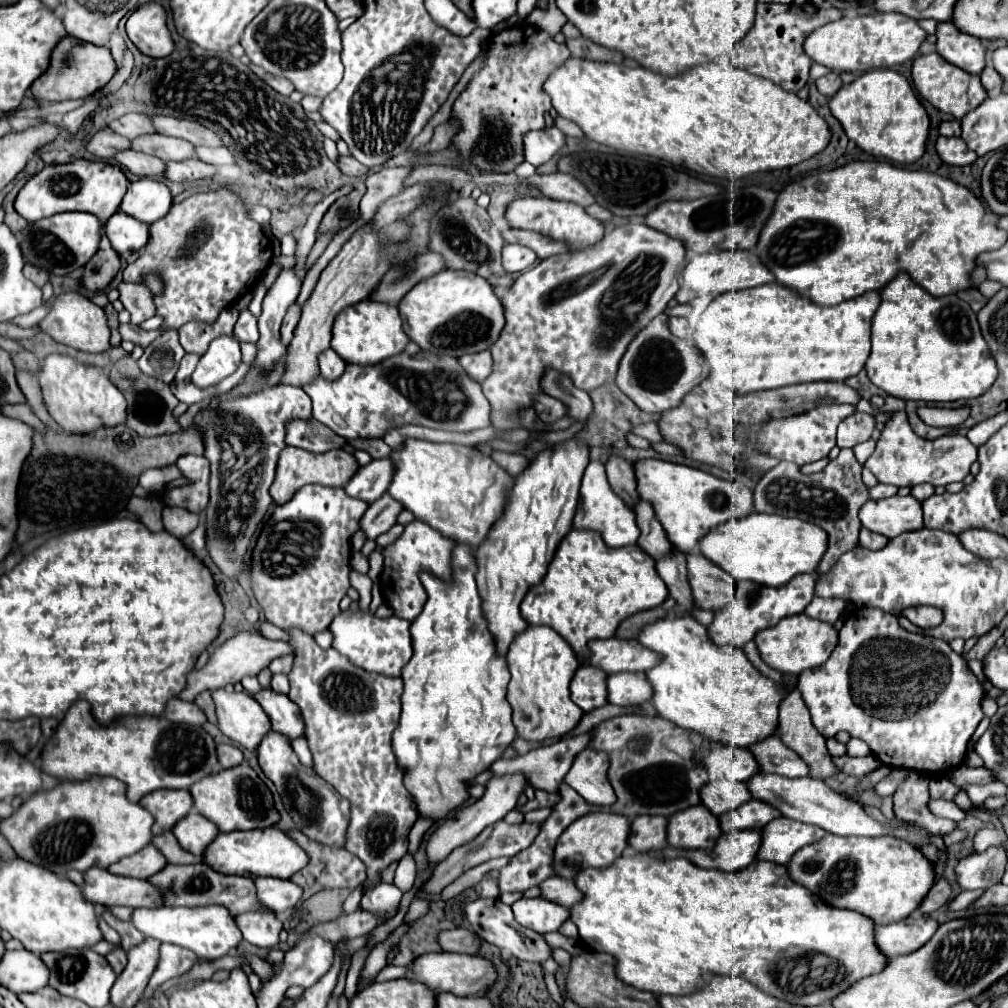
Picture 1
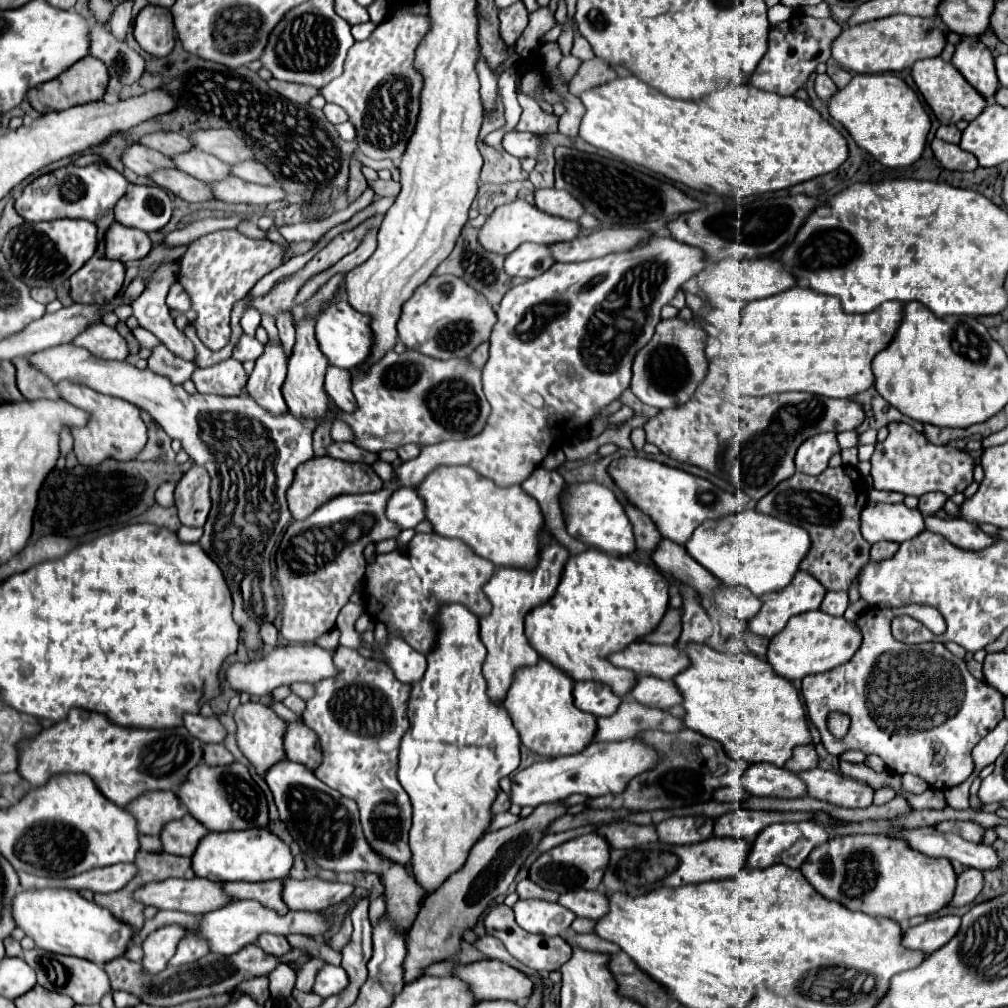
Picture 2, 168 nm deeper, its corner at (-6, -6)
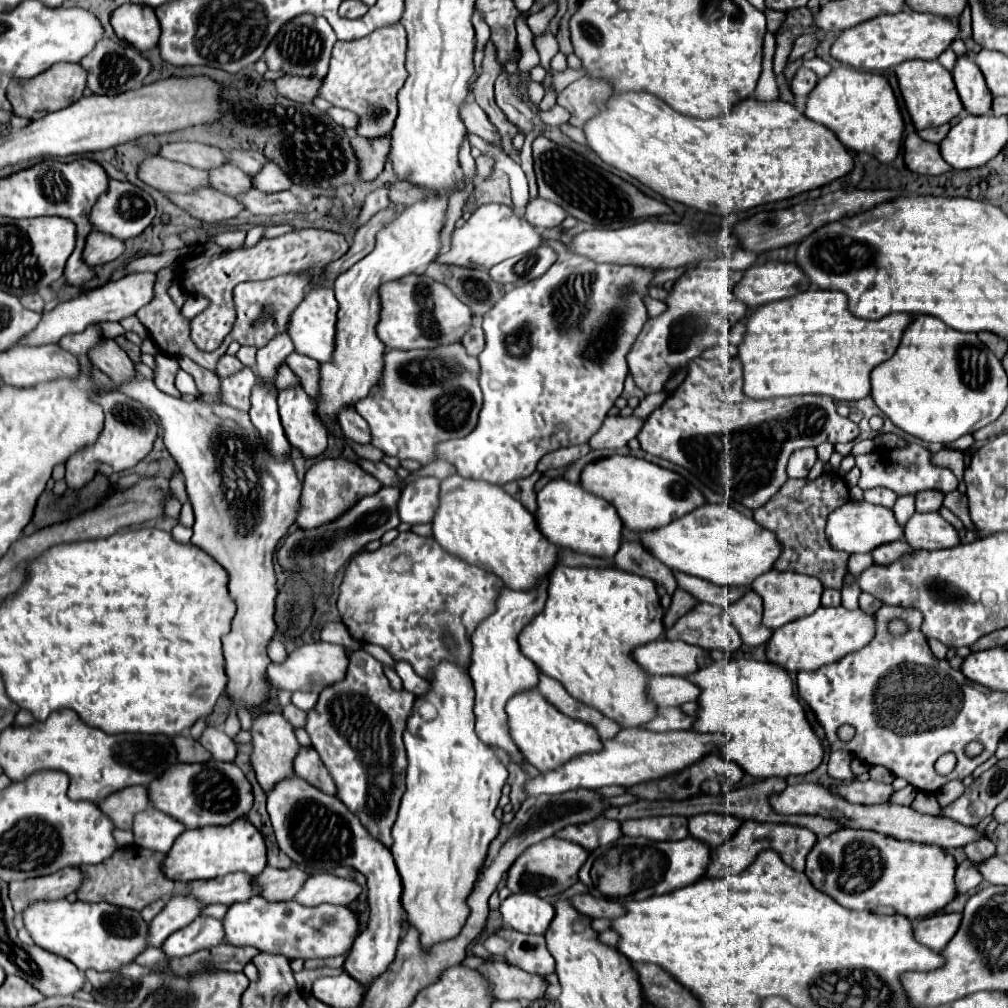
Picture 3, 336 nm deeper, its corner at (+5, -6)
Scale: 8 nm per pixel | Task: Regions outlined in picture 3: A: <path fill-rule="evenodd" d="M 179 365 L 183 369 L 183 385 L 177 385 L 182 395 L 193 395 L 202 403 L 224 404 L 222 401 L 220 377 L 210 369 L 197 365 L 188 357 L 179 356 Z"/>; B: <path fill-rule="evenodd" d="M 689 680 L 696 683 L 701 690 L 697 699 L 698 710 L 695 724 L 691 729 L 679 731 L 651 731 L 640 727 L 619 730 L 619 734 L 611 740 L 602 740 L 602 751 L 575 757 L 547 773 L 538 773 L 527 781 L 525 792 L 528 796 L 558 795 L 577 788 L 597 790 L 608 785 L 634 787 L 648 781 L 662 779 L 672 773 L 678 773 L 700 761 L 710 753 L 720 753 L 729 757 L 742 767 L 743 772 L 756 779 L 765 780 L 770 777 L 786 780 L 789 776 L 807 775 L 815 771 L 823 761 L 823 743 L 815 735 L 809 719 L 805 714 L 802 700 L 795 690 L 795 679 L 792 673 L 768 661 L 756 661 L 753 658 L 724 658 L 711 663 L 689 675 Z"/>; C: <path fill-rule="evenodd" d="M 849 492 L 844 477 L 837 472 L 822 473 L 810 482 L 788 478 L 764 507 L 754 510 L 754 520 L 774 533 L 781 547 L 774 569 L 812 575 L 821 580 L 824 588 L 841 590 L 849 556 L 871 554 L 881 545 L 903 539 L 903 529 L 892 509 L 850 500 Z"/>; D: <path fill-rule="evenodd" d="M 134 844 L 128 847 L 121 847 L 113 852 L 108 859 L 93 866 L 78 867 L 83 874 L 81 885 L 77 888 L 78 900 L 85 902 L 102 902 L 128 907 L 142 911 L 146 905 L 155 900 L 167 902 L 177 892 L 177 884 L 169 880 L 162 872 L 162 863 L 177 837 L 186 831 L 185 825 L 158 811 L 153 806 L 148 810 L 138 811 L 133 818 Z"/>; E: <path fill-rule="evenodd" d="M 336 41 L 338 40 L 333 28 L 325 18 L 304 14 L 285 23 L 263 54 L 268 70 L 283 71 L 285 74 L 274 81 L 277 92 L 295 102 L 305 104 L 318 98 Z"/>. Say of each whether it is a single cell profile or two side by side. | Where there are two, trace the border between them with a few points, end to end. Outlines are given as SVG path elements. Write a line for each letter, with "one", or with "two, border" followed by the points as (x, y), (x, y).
A: two, border (184, 369), (192, 377), (196, 386), (196, 398)
B: two, border (692, 728), (699, 732), (723, 732), (728, 737), (728, 740), (718, 752)
C: two, border (850, 500), (837, 506), (826, 517), (824, 528), (828, 544), (835, 550), (849, 555)
D: two, border (133, 845), (157, 850), (165, 854)
E: two, border (285, 74), (315, 76), (323, 79)

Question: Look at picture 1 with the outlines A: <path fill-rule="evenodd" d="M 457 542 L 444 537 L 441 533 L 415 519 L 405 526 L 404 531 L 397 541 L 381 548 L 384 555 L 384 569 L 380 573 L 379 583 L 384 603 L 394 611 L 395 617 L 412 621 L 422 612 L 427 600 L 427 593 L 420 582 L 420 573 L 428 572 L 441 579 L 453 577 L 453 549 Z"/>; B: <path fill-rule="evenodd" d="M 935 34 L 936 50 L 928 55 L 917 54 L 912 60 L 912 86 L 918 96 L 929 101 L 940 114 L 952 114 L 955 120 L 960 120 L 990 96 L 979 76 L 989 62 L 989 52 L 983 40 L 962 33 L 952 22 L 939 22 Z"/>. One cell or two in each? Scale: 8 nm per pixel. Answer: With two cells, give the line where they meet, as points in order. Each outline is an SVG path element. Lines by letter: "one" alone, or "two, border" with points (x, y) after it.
A: one
B: two, border (935, 51), (949, 62), (978, 75)

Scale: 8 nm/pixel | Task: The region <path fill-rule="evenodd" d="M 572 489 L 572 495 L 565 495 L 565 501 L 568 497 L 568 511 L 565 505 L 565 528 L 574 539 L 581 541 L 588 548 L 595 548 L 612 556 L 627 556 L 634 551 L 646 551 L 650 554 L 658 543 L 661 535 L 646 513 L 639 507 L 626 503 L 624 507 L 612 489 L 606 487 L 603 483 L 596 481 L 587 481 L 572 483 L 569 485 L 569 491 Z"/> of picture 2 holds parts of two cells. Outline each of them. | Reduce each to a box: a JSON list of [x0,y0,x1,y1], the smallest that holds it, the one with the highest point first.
[[565,481,637,556],[625,502,661,554]]

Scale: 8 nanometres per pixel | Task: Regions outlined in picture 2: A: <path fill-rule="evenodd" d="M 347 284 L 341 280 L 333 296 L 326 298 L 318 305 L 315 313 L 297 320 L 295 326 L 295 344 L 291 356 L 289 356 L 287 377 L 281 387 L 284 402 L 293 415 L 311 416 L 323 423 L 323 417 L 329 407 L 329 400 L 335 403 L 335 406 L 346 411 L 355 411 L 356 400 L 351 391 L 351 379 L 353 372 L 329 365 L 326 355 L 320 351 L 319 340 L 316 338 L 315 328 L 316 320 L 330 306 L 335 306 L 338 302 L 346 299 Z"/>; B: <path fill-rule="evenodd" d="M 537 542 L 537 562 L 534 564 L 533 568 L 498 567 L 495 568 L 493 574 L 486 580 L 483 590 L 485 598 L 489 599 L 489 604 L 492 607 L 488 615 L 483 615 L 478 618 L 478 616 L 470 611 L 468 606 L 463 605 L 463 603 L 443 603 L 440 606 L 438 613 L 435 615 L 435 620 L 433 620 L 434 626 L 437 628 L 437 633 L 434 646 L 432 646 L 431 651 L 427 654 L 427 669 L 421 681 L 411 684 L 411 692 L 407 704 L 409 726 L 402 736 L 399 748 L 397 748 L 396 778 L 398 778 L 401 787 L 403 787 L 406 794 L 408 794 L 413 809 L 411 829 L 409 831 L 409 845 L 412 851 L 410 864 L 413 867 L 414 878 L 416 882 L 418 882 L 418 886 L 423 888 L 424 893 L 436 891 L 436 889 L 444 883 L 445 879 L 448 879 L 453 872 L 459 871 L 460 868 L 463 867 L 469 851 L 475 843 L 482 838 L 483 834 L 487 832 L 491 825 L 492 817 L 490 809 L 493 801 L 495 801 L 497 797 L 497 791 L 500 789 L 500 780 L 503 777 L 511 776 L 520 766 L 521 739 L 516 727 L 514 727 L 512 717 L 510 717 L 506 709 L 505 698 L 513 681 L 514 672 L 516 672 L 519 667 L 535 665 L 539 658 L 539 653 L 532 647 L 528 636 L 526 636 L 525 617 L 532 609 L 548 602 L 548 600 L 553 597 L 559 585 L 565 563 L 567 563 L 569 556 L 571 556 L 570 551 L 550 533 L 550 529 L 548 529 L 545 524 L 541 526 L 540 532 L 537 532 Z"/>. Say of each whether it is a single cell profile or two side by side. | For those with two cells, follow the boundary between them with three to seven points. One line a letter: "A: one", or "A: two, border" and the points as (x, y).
A: two, border (329, 365), (326, 368), (323, 385), (329, 399)
B: two, border (479, 618), (479, 638), (486, 649), (482, 663), (486, 692), (495, 700), (504, 700)

